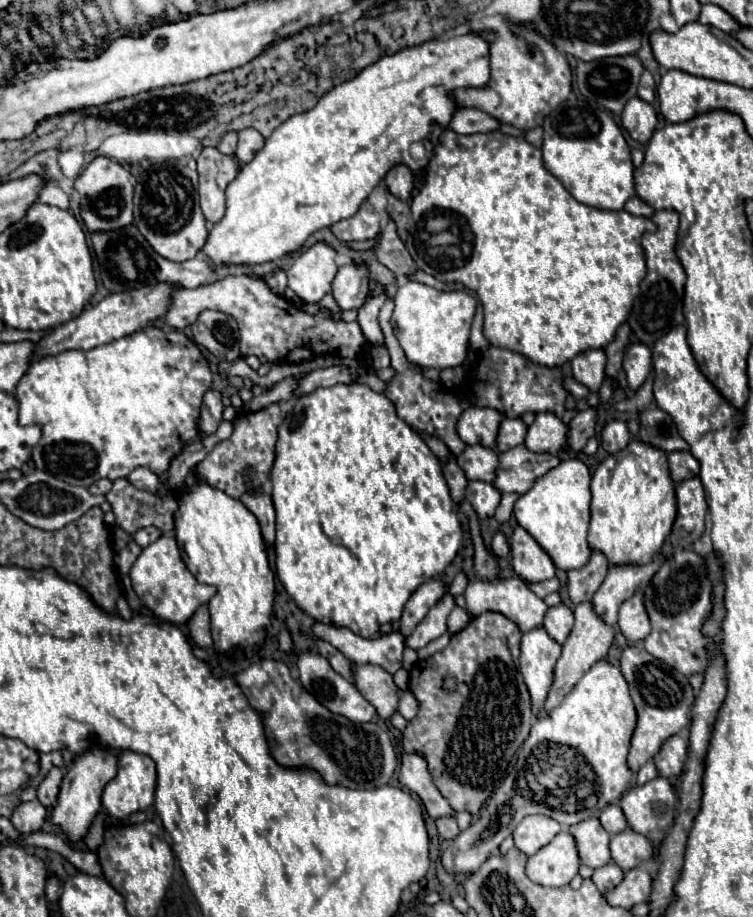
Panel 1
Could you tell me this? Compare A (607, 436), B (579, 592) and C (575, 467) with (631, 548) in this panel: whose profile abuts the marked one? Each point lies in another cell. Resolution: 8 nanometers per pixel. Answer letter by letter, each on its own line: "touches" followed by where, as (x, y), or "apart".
A: touches (621, 449)
B: touches (603, 556)
C: touches (590, 515)

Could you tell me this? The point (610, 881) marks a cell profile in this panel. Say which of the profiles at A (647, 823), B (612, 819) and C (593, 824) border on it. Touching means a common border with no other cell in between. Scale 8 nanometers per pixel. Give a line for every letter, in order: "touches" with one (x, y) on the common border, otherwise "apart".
A: apart
B: apart
C: touches (603, 865)

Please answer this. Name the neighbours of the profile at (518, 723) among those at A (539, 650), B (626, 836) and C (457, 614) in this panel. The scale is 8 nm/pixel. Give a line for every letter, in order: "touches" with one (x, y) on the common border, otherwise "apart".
A: touches (527, 689)
B: apart
C: touches (462, 628)

